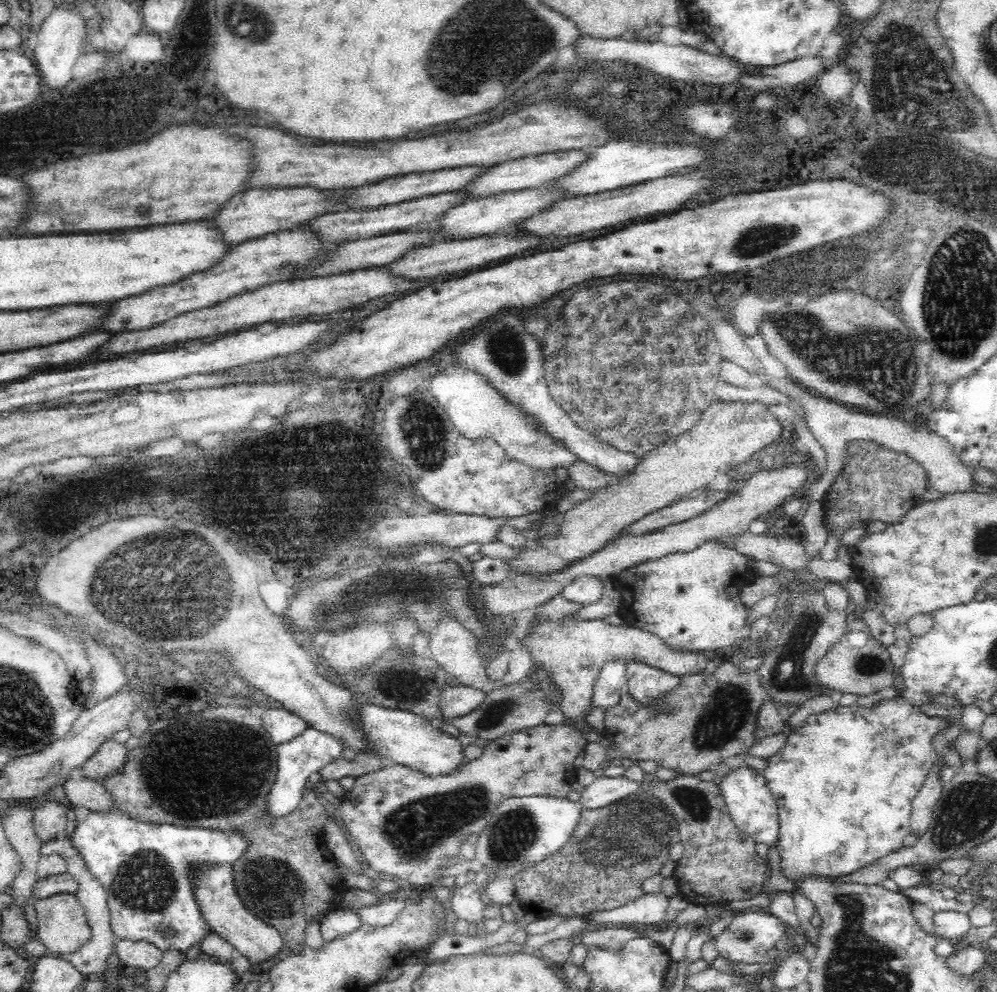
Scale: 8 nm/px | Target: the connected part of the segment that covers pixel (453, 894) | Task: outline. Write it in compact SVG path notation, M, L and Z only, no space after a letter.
M474 881L450 888L451 908L458 918L470 923L475 929L483 922L484 902Z

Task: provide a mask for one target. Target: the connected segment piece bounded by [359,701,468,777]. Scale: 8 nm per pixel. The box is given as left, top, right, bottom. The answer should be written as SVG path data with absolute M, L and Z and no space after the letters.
M372 701L360 708L363 730L379 756L430 776L450 776L468 764L462 741L438 730L436 722L404 709L391 709Z

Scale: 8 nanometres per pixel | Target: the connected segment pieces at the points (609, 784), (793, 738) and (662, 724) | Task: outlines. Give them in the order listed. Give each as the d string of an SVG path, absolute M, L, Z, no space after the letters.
M614 771L603 777L596 777L592 784L580 792L579 802L582 808L596 810L622 798L628 798L645 787L642 781L630 780L619 771Z
M897 695L888 699L880 699L872 706L860 706L857 703L852 703L846 707L838 705L834 710L828 709L827 711L820 712L818 715L812 714L808 716L806 724L802 724L800 728L788 731L790 736L788 736L786 744L782 746L780 751L767 758L768 764L766 764L765 770L762 771L772 796L777 802L777 813L779 814L777 850L781 860L780 868L784 872L784 876L791 882L799 879L802 875L811 875L812 873L842 877L850 874L852 871L860 870L880 858L884 858L887 854L899 851L903 847L902 842L904 838L911 833L912 801L916 798L918 790L922 788L927 774L937 757L934 745L932 745L934 736L948 728L951 723L952 721L948 721L948 718L930 717L924 714L918 706L910 703L903 696Z
M731 660L719 661L717 669L713 673L706 674L705 671L702 671L682 675L679 677L679 683L675 687L662 693L659 696L659 699L639 701L636 700L630 692L622 694L622 696L620 696L620 700L616 701L616 704L605 708L604 735L608 740L607 742L613 743L613 746L618 748L619 752L624 757L631 759L634 762L654 760L664 768L680 771L680 774L696 776L696 774L710 769L712 765L719 764L722 760L724 761L729 760L730 758L736 758L737 755L742 755L744 752L748 752L748 748L752 748L752 744L756 743L757 716L760 712L762 703L766 699L768 699L768 691L766 691L762 681L760 681L760 671L758 671L758 669L750 670L750 672L742 672L742 670L738 668L738 665L735 665Z

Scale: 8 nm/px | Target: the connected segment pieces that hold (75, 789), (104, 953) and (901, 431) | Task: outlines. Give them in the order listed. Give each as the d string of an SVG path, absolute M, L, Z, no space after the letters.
M68 775L64 783L66 803L75 809L86 808L95 811L106 811L113 806L112 799L98 780L72 778Z
M61 833L56 836L56 840L52 842L46 842L41 844L40 854L41 856L50 856L52 853L60 853L64 859L66 859L66 865L68 865L68 872L74 876L78 881L78 890L76 897L80 901L80 905L84 907L84 913L88 918L88 923L91 929L91 940L80 946L78 951L67 954L64 957L78 970L83 976L90 976L91 974L103 974L107 968L107 960L111 953L116 953L115 936L110 929L110 914L109 906L107 905L107 894L104 890L103 884L88 870L85 869L82 859L76 854L76 851L71 847L71 839L66 837L66 834Z
M790 380L784 381L781 391L784 395L796 399L796 401L802 401L806 413L808 413L806 432L812 432L814 439L826 451L827 466L821 480L816 480L810 488L805 487L797 496L805 499L809 497L812 501L822 502L827 490L835 482L836 476L843 470L844 458L842 458L842 452L844 452L846 444L860 439L870 440L890 451L906 454L915 462L918 462L926 472L928 491L947 493L975 490L976 482L972 480L969 468L954 455L954 450L950 447L948 441L936 437L927 426L920 430L914 430L912 425L903 419L855 413L850 410L849 406L842 406L836 402L830 404L830 400L815 396L811 391Z

